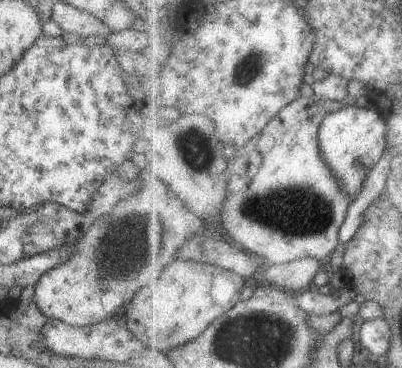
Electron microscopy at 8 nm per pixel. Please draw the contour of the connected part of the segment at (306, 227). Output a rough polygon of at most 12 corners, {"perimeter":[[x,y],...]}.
{"perimeter":[[301,96],[230,159],[226,236],[325,264],[354,201]]}

